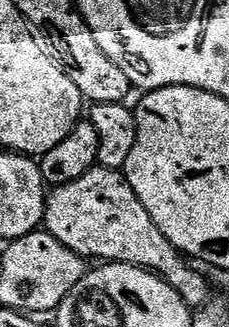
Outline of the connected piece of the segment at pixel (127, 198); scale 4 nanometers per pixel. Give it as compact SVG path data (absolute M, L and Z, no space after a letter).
M94 166L83 178L56 185L45 201L43 228L59 238L67 250L75 250L75 254L90 261L134 264L137 268L149 269L163 277L194 310L210 299L208 282L161 233L159 226L155 226L151 214L147 214L143 202L139 202L135 190L131 190L120 171Z

